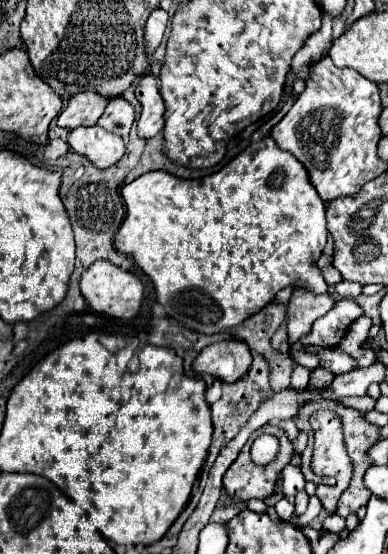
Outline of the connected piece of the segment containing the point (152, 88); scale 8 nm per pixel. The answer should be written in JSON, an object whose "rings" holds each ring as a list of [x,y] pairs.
{"rings":[[[147,73],[141,77],[135,95],[143,107],[141,117],[137,121],[137,129],[139,129],[139,137],[149,139],[155,137],[157,133],[163,131],[163,113],[165,113],[165,105],[163,99],[159,95],[159,87],[157,87],[157,77],[153,73]]]}

